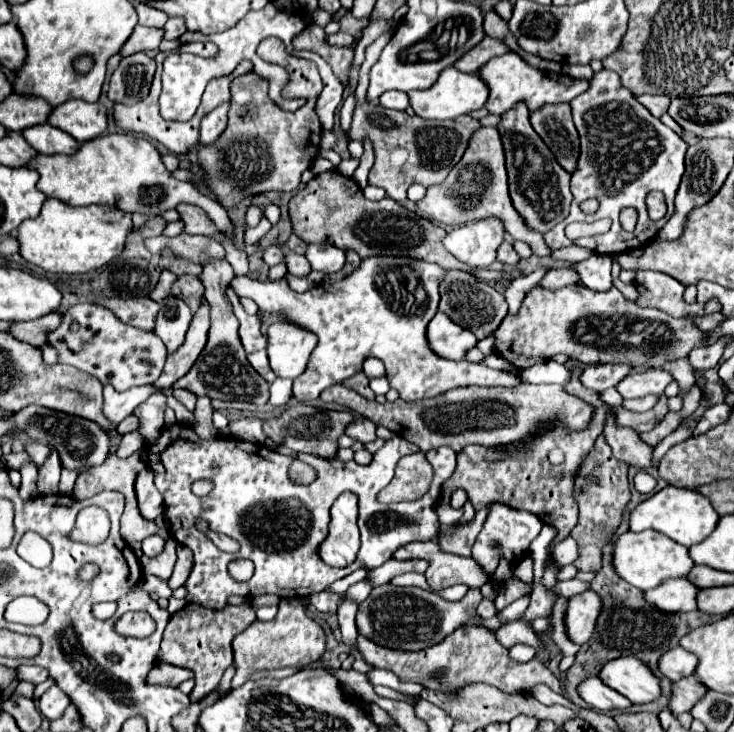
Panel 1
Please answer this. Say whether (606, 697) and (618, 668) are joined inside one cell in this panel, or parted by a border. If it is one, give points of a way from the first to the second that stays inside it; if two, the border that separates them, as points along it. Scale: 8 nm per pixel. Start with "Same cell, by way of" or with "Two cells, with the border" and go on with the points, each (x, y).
Two cells, with the border (599, 676), (603, 683), (608, 684), (611, 689), (626, 695), (627, 699), (630, 699), (634, 704)

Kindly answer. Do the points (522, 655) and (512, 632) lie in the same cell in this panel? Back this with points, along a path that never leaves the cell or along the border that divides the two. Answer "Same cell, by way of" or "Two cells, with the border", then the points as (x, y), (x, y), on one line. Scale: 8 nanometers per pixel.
Two cells, with the border (508, 650), (511, 647), (514, 647), (516, 644), (524, 644), (524, 646), (532, 647), (532, 649), (535, 650), (536, 653)

